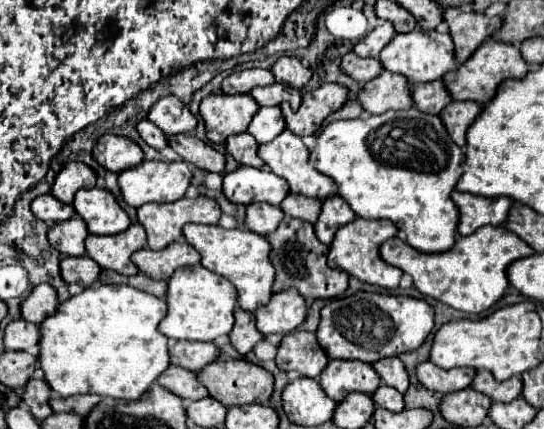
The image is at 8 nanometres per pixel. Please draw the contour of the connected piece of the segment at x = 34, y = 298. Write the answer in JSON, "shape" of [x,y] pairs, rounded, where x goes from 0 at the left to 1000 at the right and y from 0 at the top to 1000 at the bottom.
{"shape":[[[74,662],[63,667],[59,681],[44,695],[44,704],[37,709],[37,732],[48,751],[77,751],[81,741],[96,737],[103,727],[107,713],[107,695],[103,695],[103,676],[88,662]]]}

